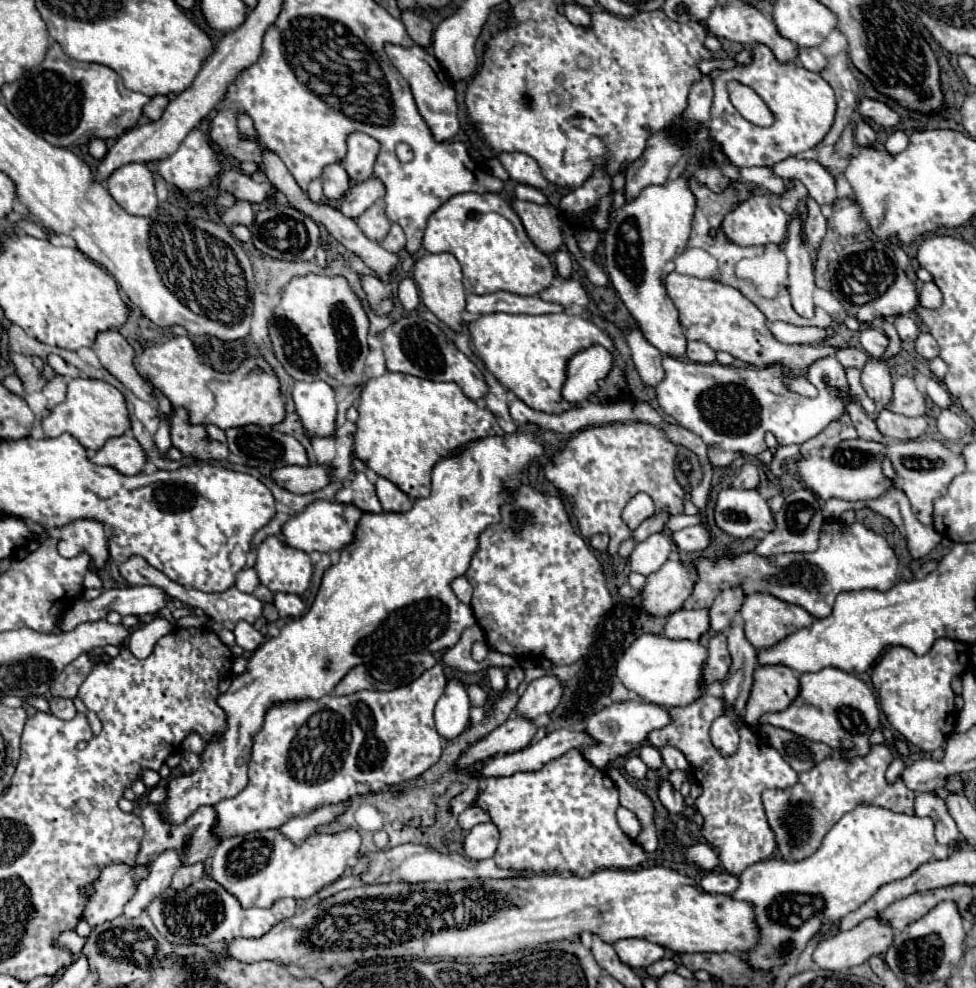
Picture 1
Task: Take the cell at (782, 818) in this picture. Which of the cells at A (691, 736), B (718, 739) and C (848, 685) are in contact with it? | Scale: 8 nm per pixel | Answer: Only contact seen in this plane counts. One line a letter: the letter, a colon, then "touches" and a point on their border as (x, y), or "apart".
A: touches (765, 811)
B: apart
C: touches (862, 755)

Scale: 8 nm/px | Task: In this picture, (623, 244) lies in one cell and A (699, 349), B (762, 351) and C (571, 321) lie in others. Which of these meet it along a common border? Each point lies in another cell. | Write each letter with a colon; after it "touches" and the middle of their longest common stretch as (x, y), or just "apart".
A: touches (685, 348)
B: touches (674, 304)
C: apart

